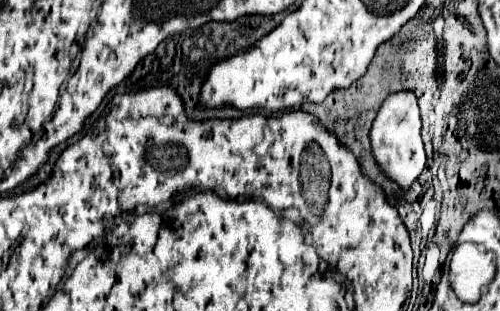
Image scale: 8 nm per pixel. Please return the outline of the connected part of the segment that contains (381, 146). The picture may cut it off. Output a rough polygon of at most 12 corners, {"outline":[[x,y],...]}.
{"outline":[[413,91],[391,93],[373,121],[377,165],[403,189],[425,169]]}

